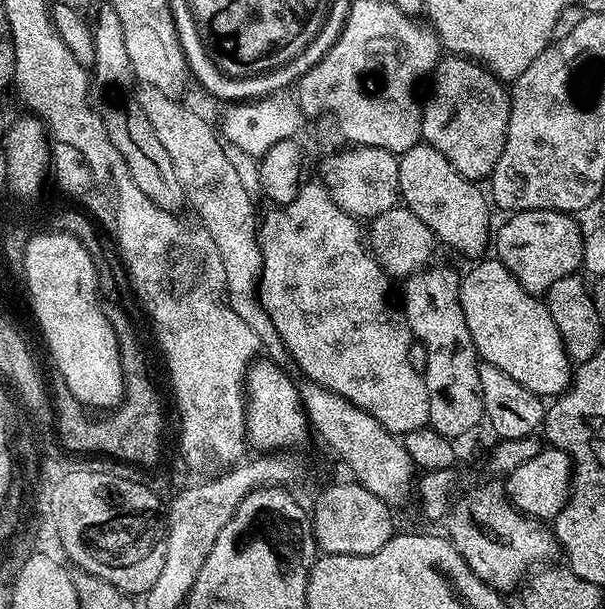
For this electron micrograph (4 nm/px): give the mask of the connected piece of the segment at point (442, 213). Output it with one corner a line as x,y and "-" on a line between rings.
423,141
417,143
415,147
399,156
399,163
399,198
402,200
403,206
409,207
414,213
414,217
418,217
418,221
422,221
422,225
430,228
441,244
449,243
450,246
457,247
458,250
465,251
468,255
476,255
472,257
483,256
487,252
484,251
487,247
489,250
490,236
494,231
494,223
492,227
493,208
490,206
489,196
485,192
483,195
476,188
479,186
473,180
462,177
462,173
458,173
458,169
454,169
454,165
450,165
450,161
446,161
446,157
442,157
442,153
438,153
438,149
434,149
429,143

